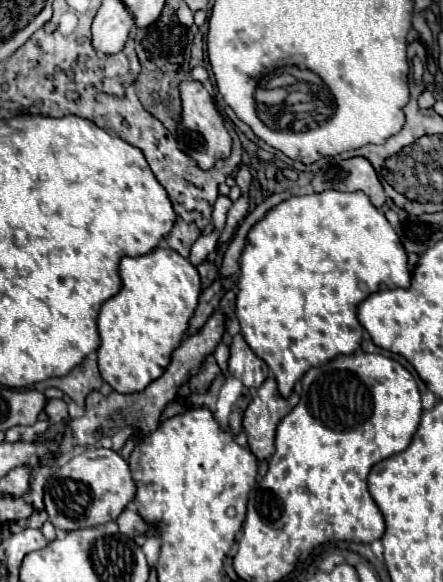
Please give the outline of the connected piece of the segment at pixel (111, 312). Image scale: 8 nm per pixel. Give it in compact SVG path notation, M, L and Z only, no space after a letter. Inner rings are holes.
M157 247L149 255L141 257L123 257L119 265L119 275L123 281L121 291L107 299L99 311L97 327L101 335L101 345L97 349L99 371L101 377L113 387L117 393L139 393L151 381L161 377L165 365L169 365L169 357L173 349L181 345L185 329L189 329L189 319L193 317L201 293L201 279L197 269L173 249Z

